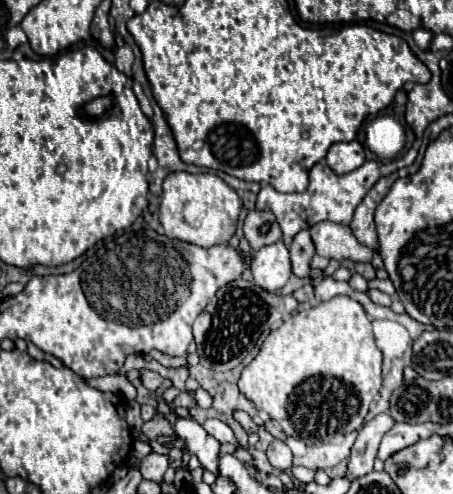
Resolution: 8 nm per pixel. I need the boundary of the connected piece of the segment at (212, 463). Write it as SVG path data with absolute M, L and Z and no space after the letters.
M178 417L176 419L176 435L188 443L188 451L200 459L200 463L206 471L218 475L220 443L212 435L208 435L200 423Z

